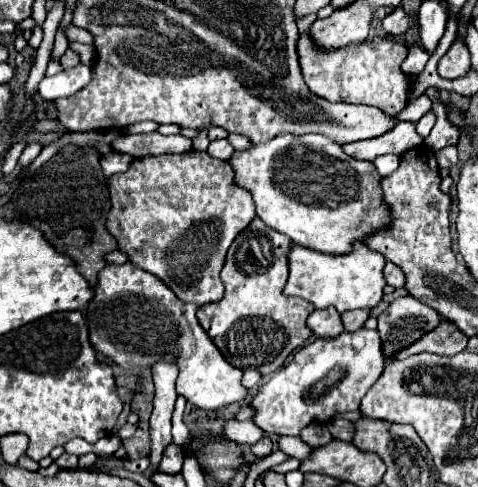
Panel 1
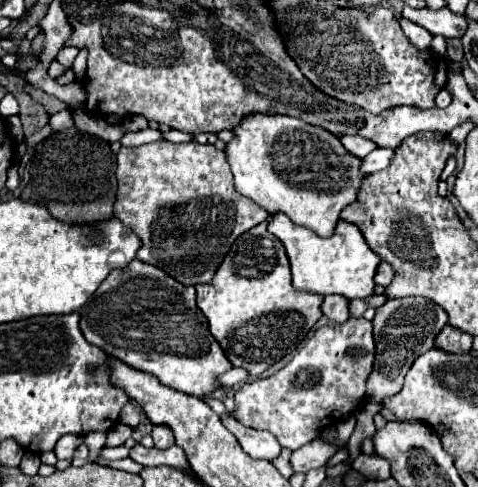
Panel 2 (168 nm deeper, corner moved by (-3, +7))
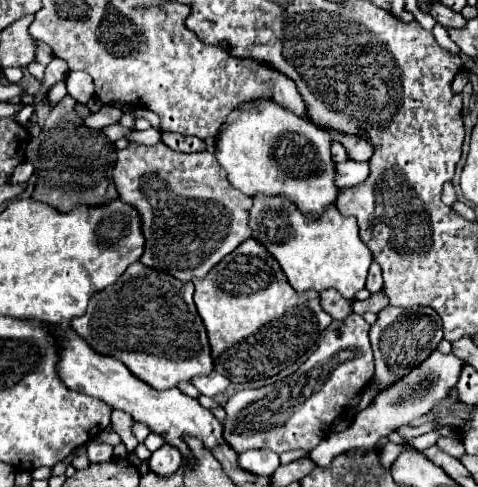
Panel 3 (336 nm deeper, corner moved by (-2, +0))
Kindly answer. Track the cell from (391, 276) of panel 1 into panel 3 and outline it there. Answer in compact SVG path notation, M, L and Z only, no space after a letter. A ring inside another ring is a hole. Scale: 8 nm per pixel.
M373 262L369 268L369 276L367 276L367 286L365 286L371 294L379 292L383 288L383 278L381 278L381 268Z

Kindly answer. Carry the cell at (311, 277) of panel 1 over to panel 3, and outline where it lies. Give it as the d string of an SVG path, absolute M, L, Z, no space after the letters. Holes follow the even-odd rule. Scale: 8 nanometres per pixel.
M253 196L253 206L249 208L249 226L251 226L251 238L255 238L259 244L267 248L267 252L279 262L283 268L287 282L297 290L305 292L309 288L315 288L317 292L335 288L339 290L347 300L355 300L355 294L365 288L367 270L373 262L369 248L359 238L357 220L353 216L341 216L335 206L325 208L325 212L319 218L303 216L301 210L281 196Z

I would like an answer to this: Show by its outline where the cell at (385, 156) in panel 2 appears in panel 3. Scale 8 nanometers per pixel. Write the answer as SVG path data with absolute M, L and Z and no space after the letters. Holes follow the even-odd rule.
M347 160L345 164L337 164L337 186L355 186L363 182L369 176L369 164L367 162L353 162Z

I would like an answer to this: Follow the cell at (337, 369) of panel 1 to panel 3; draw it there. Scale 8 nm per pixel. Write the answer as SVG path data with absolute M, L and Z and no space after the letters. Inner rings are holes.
M351 314L337 330L325 332L319 348L299 366L293 378L257 390L241 390L231 396L225 404L225 442L237 454L251 448L269 448L277 454L297 448L311 452L329 432L329 426L343 412L349 398L363 390L375 372L367 336L369 328L363 316Z

